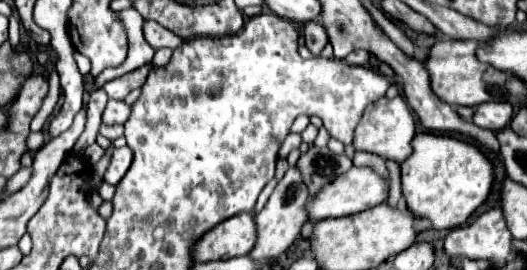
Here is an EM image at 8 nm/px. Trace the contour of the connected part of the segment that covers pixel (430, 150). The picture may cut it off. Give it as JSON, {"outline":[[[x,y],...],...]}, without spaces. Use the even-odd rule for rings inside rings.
{"outline":[[[416,134],[414,152],[400,164],[402,196],[416,218],[430,220],[434,230],[450,230],[466,222],[466,218],[486,200],[492,188],[494,172],[488,158],[472,144],[440,134]]]}

